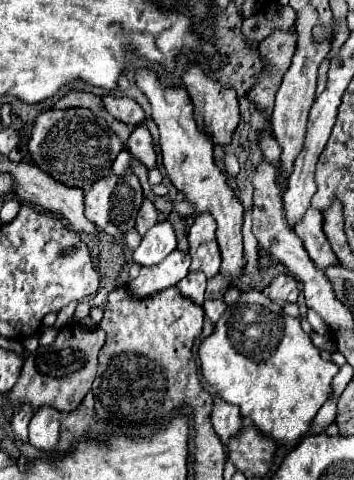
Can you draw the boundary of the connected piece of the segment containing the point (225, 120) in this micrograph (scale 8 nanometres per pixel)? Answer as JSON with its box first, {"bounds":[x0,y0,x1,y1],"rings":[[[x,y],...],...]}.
{"bounds":[184,65,238,145],"rings":[[[188,65],[184,71],[184,85],[190,93],[190,99],[194,103],[194,117],[198,119],[198,123],[202,123],[202,127],[206,127],[206,131],[210,133],[212,141],[216,145],[226,145],[232,139],[232,133],[238,125],[238,99],[234,95],[232,87],[226,87],[222,83],[218,83],[216,79],[208,77],[206,71],[200,65]]]}

